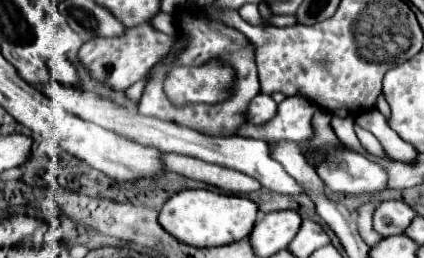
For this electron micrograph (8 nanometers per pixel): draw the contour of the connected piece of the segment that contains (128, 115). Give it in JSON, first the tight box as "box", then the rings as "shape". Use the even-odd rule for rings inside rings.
{"box":[38,81,306,195],"shape":[[[52,81],[48,85],[38,87],[40,91],[44,91],[52,101],[60,103],[64,109],[68,109],[70,113],[76,113],[78,117],[92,121],[100,127],[112,129],[120,135],[130,137],[132,141],[138,141],[142,145],[150,145],[160,149],[162,153],[182,153],[182,155],[190,155],[190,157],[198,157],[202,161],[208,163],[218,163],[222,167],[230,167],[236,169],[240,173],[246,173],[250,177],[254,177],[262,187],[274,191],[274,193],[282,193],[282,195],[304,195],[306,189],[300,187],[300,183],[294,177],[288,177],[288,173],[284,173],[284,167],[278,161],[272,161],[272,157],[268,157],[268,145],[262,139],[250,139],[250,137],[208,137],[202,135],[198,131],[192,131],[188,127],[176,125],[176,123],[168,123],[168,121],[160,121],[154,117],[142,117],[138,115],[138,111],[116,105],[110,99],[102,99],[96,93],[90,91],[80,91],[80,89],[68,89],[58,81]]]}

